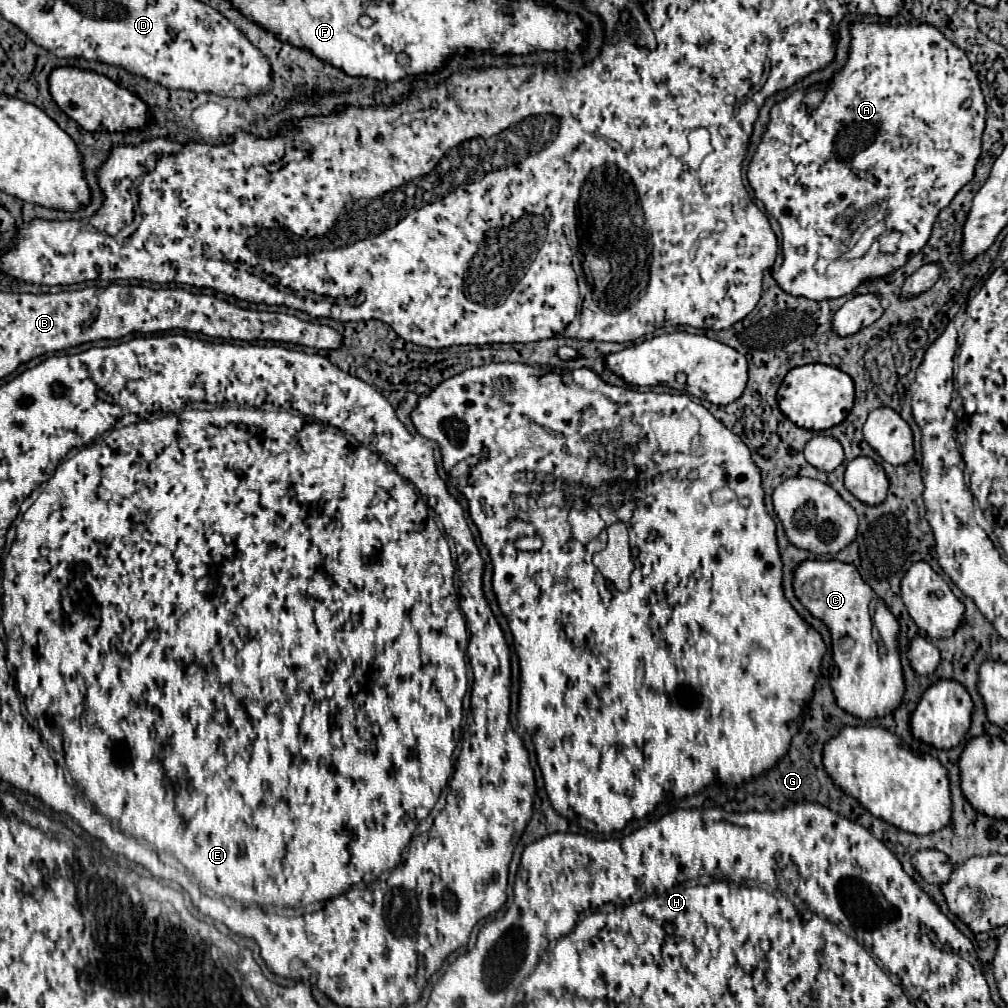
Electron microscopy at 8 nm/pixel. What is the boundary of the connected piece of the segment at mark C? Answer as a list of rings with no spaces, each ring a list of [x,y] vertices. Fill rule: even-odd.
[[[802,561],[794,571],[792,587],[798,601],[830,631],[832,661],[838,667],[838,679],[830,679],[830,687],[834,691],[838,707],[858,719],[884,717],[886,713],[894,711],[904,695],[902,665],[896,653],[898,621],[886,609],[886,605],[882,605],[878,595],[862,581],[862,577],[858,577],[858,571],[852,565],[842,565],[840,561]]]

